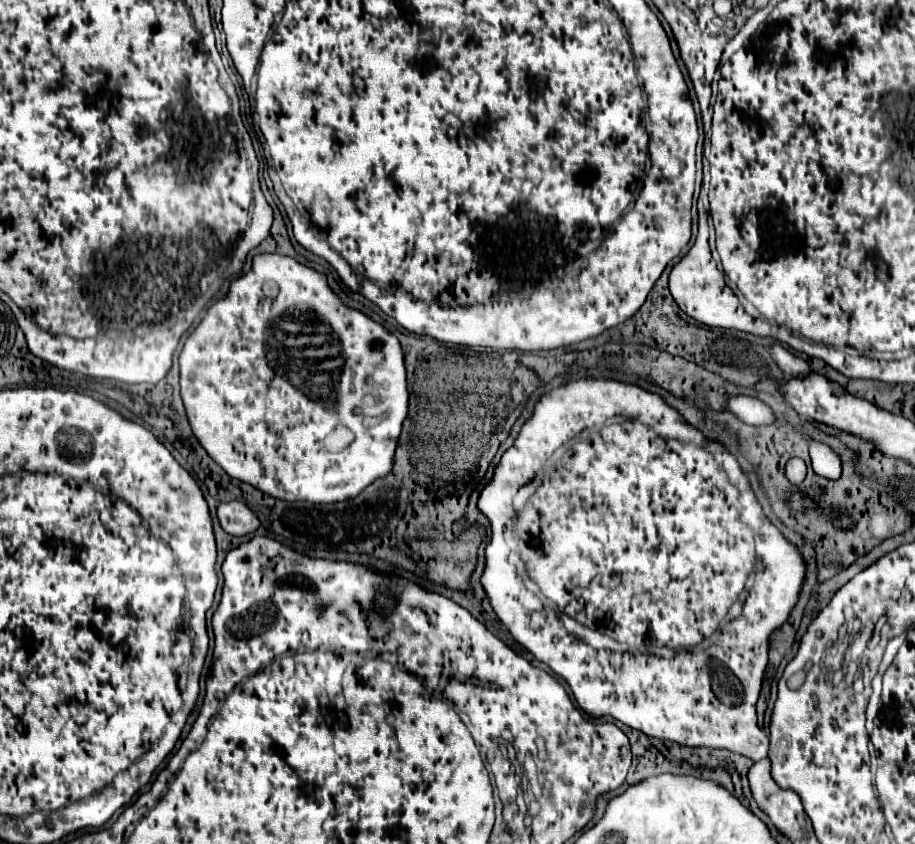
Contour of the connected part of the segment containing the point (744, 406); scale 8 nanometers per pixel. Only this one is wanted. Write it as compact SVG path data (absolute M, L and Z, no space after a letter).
M733 397L729 401L729 409L745 423L749 425L771 425L775 423L775 415L771 411L771 407L767 407L763 401L759 399L751 399L751 397Z

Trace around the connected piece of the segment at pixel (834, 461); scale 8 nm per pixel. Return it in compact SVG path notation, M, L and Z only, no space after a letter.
M811 443L809 453L811 453L811 461L813 461L813 471L817 475L827 477L827 479L841 477L841 459L837 457L837 453L831 447L827 447L823 443Z

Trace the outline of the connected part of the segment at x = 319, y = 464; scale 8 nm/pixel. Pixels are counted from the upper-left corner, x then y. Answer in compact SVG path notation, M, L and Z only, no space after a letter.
M277 253L255 255L251 269L231 283L229 293L211 305L203 321L187 337L183 351L179 355L179 365L181 365L181 397L187 409L189 423L199 443L205 447L209 457L225 469L227 475L241 479L245 483L251 483L271 497L281 497L287 501L335 503L337 499L349 499L353 495L359 495L361 489L373 483L373 479L379 479L381 475L385 475L385 471L389 471L389 467L393 465L393 451L397 447L397 439L399 439L401 425L407 413L407 403L409 403L401 345L391 333L387 333L373 319L369 319L367 315L355 309L347 309L333 295L333 291L327 285L327 279L321 273L299 265L293 257L285 257Z

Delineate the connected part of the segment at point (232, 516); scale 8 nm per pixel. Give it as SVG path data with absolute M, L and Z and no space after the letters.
M241 501L221 503L217 507L217 517L219 517L221 527L231 535L247 535L247 533L257 531L259 527L257 515Z

